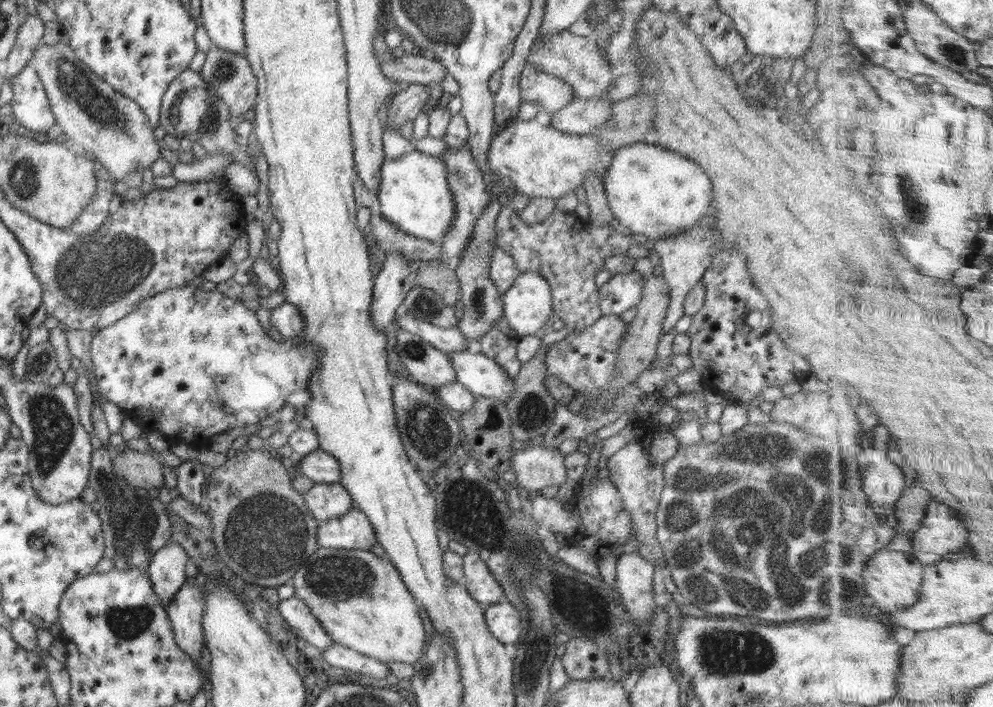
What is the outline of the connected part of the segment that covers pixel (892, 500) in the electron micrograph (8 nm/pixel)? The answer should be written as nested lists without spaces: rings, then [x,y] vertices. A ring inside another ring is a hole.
[[[868,443],[862,447],[864,465],[864,490],[869,494],[872,507],[881,517],[895,514],[897,502],[908,486],[900,467],[888,459],[886,448],[872,448]]]

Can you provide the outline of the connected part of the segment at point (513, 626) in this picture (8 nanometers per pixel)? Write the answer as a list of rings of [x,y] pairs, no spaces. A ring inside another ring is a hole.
[[[508,601],[484,606],[484,616],[490,632],[506,644],[514,644],[524,632],[524,618],[520,618],[518,608]]]

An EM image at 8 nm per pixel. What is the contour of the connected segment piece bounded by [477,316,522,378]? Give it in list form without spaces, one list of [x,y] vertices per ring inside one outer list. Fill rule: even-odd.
[[[503,316],[481,338],[477,345],[477,352],[497,362],[511,378],[515,378],[520,374],[522,366],[520,360],[518,360],[516,350],[520,339],[521,336]]]

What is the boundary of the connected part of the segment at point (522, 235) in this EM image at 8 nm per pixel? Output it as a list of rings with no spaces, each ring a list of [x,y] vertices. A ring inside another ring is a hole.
[[[507,200],[504,208],[498,213],[495,220],[496,248],[507,252],[521,271],[537,272],[549,284],[552,295],[553,314],[559,316],[566,326],[574,333],[580,334],[585,328],[592,326],[601,317],[601,308],[598,302],[599,286],[594,282],[596,270],[604,266],[608,257],[622,254],[634,240],[610,226],[594,226],[587,220],[582,220],[574,212],[555,210],[542,222],[529,225],[520,217],[511,203]]]

